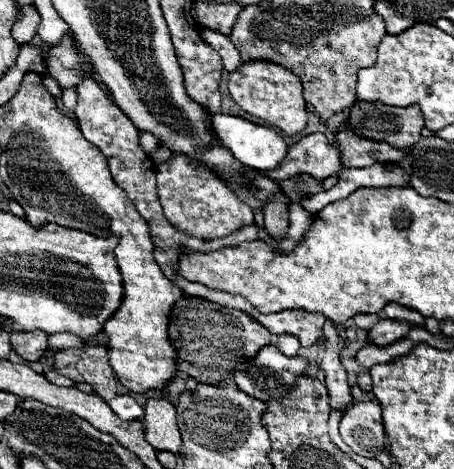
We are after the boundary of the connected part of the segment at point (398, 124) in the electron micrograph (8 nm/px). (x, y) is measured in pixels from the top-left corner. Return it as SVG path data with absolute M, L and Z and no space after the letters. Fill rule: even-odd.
M356 101L356 105L350 109L348 121L346 121L356 133L360 133L362 137L374 139L374 141L386 141L392 147L398 149L408 149L414 143L418 143L422 139L420 131L424 127L424 117L420 107L410 105L410 107L390 107L384 103L366 103L366 101Z

